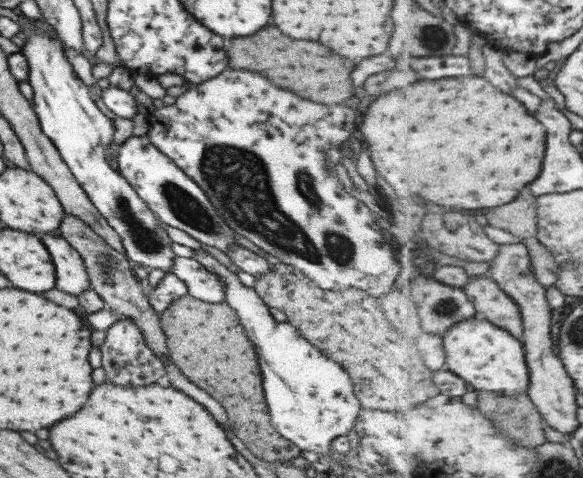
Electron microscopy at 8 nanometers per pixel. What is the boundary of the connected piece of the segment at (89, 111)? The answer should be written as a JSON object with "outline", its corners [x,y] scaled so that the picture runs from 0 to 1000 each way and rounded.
{"outline":[[[38,59],[36,65],[48,75],[39,96],[39,113],[51,142],[48,174],[58,195],[55,222],[67,247],[72,276],[96,305],[166,441],[204,490],[213,529],[225,550],[230,556],[244,554],[254,565],[276,563],[293,569],[302,533],[297,527],[297,504],[283,481],[286,469],[235,408],[194,341],[194,251],[166,226],[154,186],[125,149],[105,94],[77,69],[46,69]]]}

